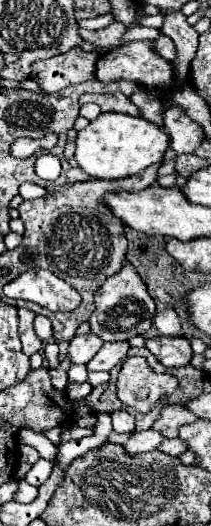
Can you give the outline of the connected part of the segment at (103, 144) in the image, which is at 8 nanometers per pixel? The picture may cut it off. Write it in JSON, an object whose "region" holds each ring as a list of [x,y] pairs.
{"region":[[[110,112],[110,114],[100,114],[96,120],[88,124],[86,130],[78,132],[74,158],[90,178],[120,180],[134,176],[152,164],[160,164],[168,148],[170,148],[170,136],[160,126],[150,124],[138,116]]]}

